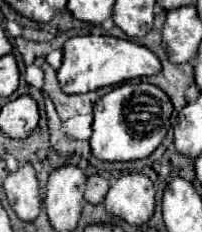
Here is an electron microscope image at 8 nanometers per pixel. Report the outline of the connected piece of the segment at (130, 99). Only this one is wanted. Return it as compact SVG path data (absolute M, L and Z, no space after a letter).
M143 81L117 85L95 105L91 135L93 155L101 161L133 161L151 155L167 135L171 113L173 103L163 89L157 89L157 85Z

